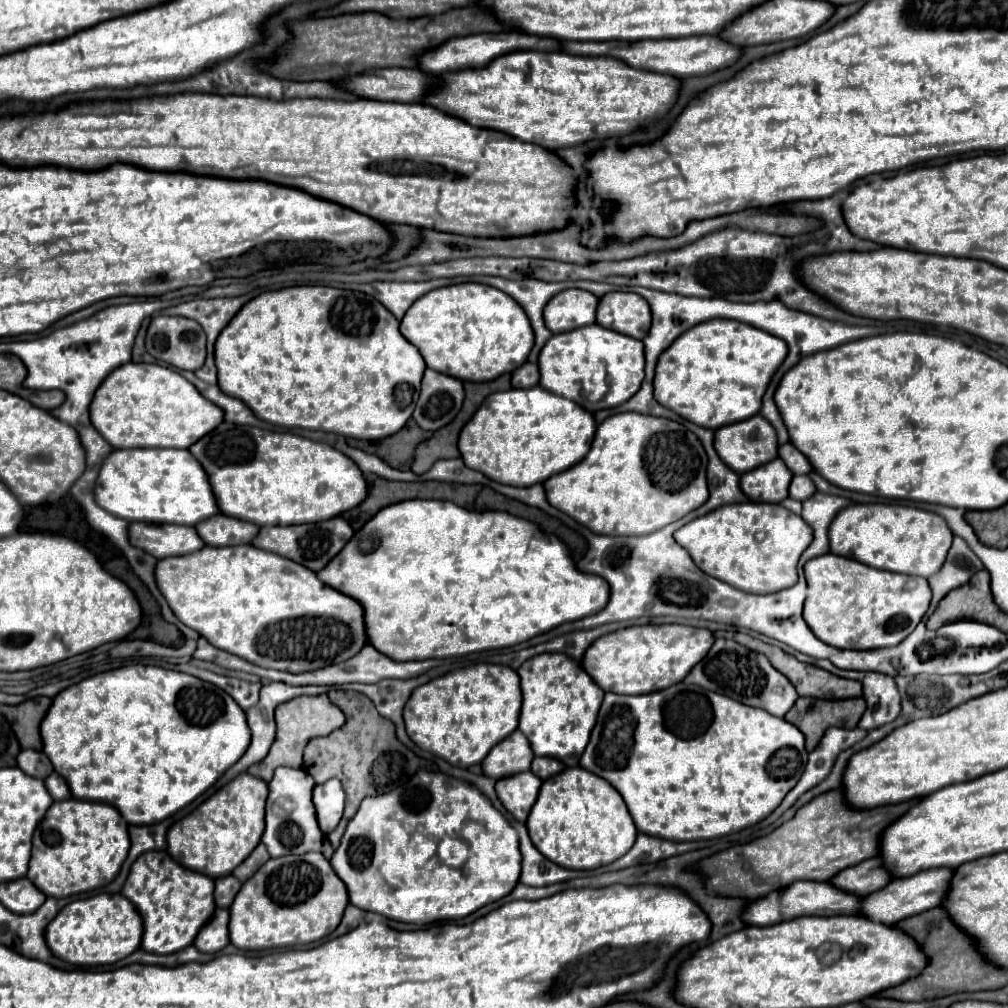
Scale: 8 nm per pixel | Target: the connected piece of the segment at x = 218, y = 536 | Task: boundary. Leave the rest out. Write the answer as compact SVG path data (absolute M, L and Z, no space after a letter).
M217 514L215 518L203 520L197 526L197 532L207 546L239 546L251 544L259 534L259 526L245 520L237 520L233 516Z

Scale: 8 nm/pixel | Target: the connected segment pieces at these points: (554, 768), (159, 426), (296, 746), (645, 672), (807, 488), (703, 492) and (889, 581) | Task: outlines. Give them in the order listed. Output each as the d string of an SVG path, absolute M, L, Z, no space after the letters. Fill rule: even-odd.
M535 758L531 764L531 772L541 780L547 780L547 778L559 774L563 768L565 766L555 758Z
M129 362L119 370L113 370L95 392L91 402L91 422L113 448L191 448L193 442L223 422L223 410L219 410L219 406L215 406L211 400L203 398L199 390L179 372L161 364Z
M321 694L321 696L299 696L295 700L289 700L289 702L283 702L283 704L277 706L277 710L275 710L275 722L277 722L277 738L275 738L275 742L273 742L267 758L261 764L249 768L251 776L263 778L265 782L269 782L273 778L273 772L279 766L301 768L303 750L305 750L307 742L311 738L327 736L333 730L341 728L345 724L345 714L335 704L329 702L327 694Z
M683 624L631 626L597 638L587 648L581 666L605 692L649 694L681 682L711 646L713 634L705 628Z
M793 476L793 482L789 486L789 496L795 500L807 500L811 494L815 494L815 484L809 476Z
M621 412L609 416L597 426L589 454L573 468L551 476L545 482L545 492L551 506L559 508L561 512L571 516L579 524L587 526L589 530L595 530L595 534L619 534L619 536L649 534L683 518L685 514L693 512L707 500L709 494L707 454L703 450L701 440L675 420L635 412ZM659 478L693 478L693 480L687 482L683 488L669 492L661 488Z
M823 554L805 564L805 622L817 638L835 648L873 650L897 646L923 618L931 602L925 578L885 572L837 554Z

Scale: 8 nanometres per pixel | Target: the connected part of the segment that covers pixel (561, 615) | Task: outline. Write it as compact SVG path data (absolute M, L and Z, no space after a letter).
M405 500L405 502L397 502L397 504L391 504L383 510L379 510L351 538L351 542L347 542L347 546L323 570L319 570L319 576L325 584L355 598L365 608L369 644L373 644L379 652L383 652L395 660L449 658L449 656L465 656L465 654L481 652L481 650L515 646L519 642L531 640L533 636L545 634L565 622L581 620L585 616L593 616L593 614L601 612L601 608L607 606L607 598L609 598L609 584L601 576L579 572L571 554L569 554L569 548L555 534L547 534L537 524L517 518L517 516L511 516L507 512L497 512L497 510L471 512L471 510L465 510L453 502L443 502L443 500Z

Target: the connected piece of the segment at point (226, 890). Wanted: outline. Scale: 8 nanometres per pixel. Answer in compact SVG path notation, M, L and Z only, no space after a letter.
M225 876L215 880L215 904L219 908L229 908L239 888L241 888L241 882L235 876Z

